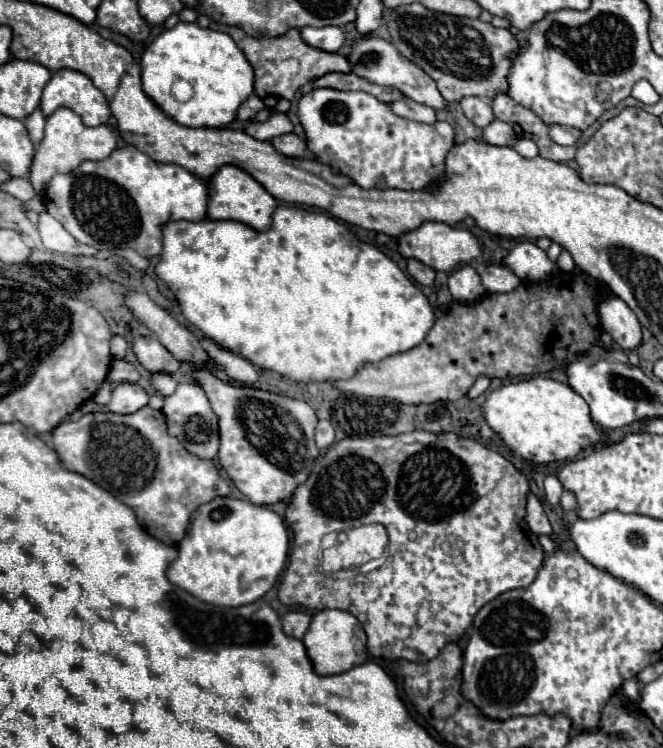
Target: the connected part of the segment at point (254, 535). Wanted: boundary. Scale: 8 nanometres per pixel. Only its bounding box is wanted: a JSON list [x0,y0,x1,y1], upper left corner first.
[166,498,288,608]

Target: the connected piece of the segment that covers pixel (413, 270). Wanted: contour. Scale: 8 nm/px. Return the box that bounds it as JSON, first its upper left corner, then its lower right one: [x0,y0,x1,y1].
[408,260,436,286]

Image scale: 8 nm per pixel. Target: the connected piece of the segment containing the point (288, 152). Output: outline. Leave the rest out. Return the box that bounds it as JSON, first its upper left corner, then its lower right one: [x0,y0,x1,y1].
[272,134,306,158]

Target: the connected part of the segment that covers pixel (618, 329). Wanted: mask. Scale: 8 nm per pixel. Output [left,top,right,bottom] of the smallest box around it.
[600,294,642,350]

